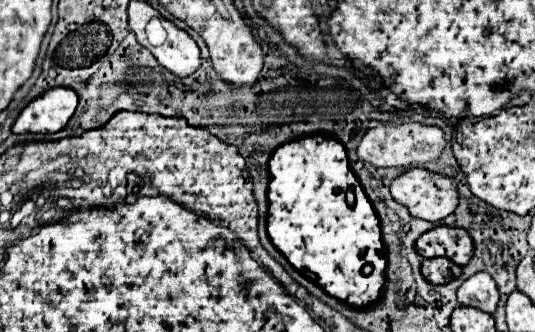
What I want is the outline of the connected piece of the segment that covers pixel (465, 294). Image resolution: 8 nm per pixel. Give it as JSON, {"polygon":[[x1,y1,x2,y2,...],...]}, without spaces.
{"polygon":[[477,272,459,286,457,300,461,306,473,306,493,314,499,302,499,290,487,272]]}

